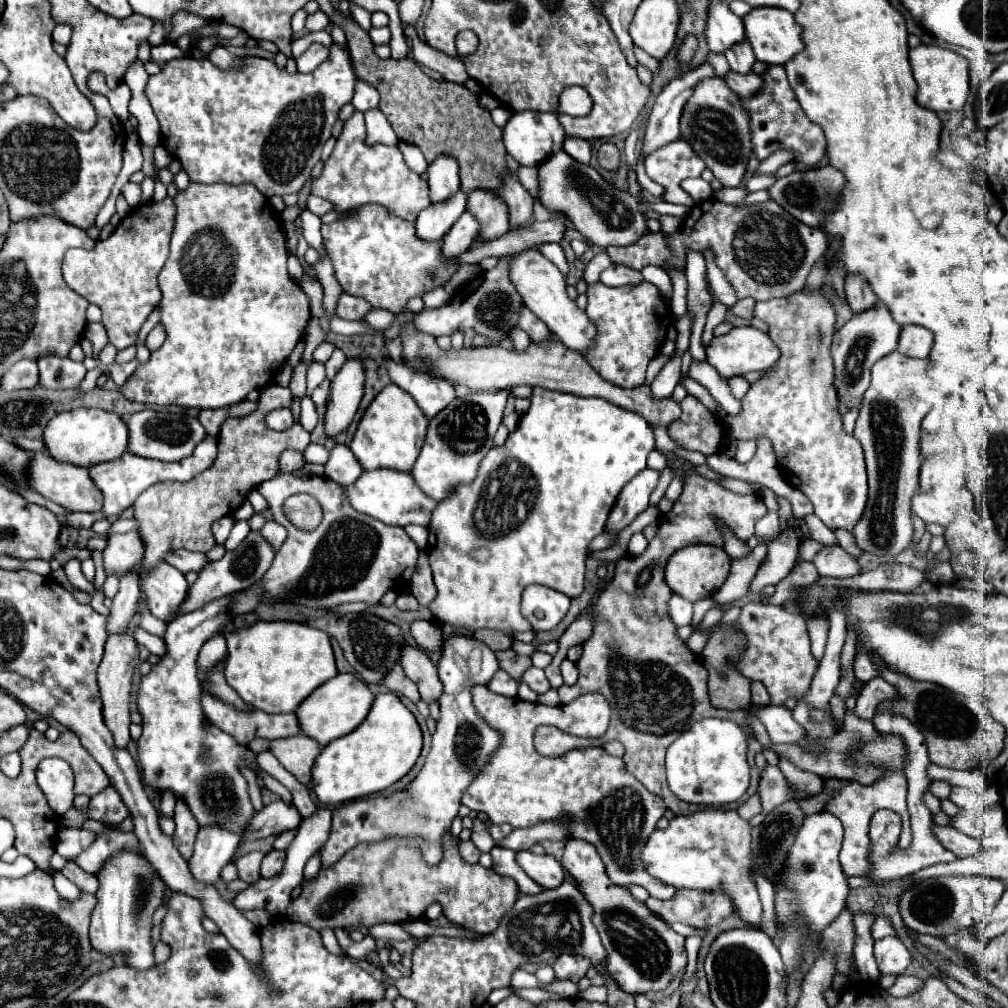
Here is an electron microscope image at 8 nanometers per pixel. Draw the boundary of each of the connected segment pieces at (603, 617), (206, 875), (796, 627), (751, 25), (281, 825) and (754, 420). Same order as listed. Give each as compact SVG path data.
M685 468L687 480L683 494L673 504L671 512L677 516L661 516L657 536L649 542L641 556L623 556L615 564L613 578L599 592L597 602L591 604L593 634L583 642L583 654L577 660L579 680L573 686L561 686L557 690L561 705L566 705L581 694L599 692L611 706L611 722L601 738L575 738L552 726L540 726L534 735L534 745L543 756L559 756L571 748L603 746L617 740L625 746L627 770L647 788L657 794L673 814L691 814L699 810L695 804L679 800L665 782L665 750L675 738L689 730L703 718L725 718L743 724L747 708L735 712L715 710L707 698L707 672L699 658L677 636L677 628L669 618L667 604L671 588L665 584L663 568L669 556L685 548L687 544L713 544L719 546L721 538L713 518L721 518L741 540L747 540L755 532L757 520L767 514L767 506L761 496L741 496L725 490L713 480L707 480L689 468Z
M201 826L195 842L195 852L189 860L193 876L201 882L215 884L221 868L233 858L239 846L239 834L221 830L221 826Z
M747 602L741 608L741 616L735 624L745 632L749 642L749 648L739 664L741 674L745 674L749 680L763 682L771 696L771 704L775 706L781 706L791 696L801 700L809 692L813 674L819 666L819 662L811 654L805 620L785 608L763 606L761 602Z
M753 8L749 14L743 16L745 36L753 46L755 58L765 64L785 64L797 52L803 50L801 42L801 26L795 22L793 14L783 8Z
M283 800L271 802L261 812L253 814L253 818L249 820L249 838L241 838L241 844L271 834L281 834L285 830L295 830L299 824L301 824L301 816L295 806L289 806Z
M817 288L801 290L787 298L757 302L755 316L769 326L769 336L781 350L781 358L775 366L765 370L765 374L757 382L749 386L749 392L741 400L741 416L725 416L723 424L727 426L727 432L737 440L769 438L783 478L811 500L815 516L831 530L843 528L847 532L853 532L867 504L867 474L861 444L855 436L843 430L843 418L839 414L839 396L837 388L833 386L833 358L829 354L829 346L835 334L835 308L825 296L825 292Z

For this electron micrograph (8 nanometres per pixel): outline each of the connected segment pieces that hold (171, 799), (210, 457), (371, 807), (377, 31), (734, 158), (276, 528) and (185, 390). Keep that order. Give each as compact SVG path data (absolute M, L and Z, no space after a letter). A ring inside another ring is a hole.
M163 792L163 796L161 796L161 806L159 806L159 810L163 812L163 814L167 814L167 816L173 816L173 808L175 808L175 796L173 796L173 792Z
M207 436L203 442L197 444L193 454L189 458L183 458L181 462L161 462L155 458L141 458L137 454L125 452L121 458L113 460L113 462L103 462L103 464L91 466L89 474L91 474L93 482L97 484L97 488L103 492L103 512L107 516L117 516L125 508L129 508L137 500L137 496L143 490L147 490L149 486L153 486L157 482L165 482L165 480L189 482L197 474L205 472L213 464L215 456L217 456L217 440L213 436Z
M453 634L443 644L437 670L443 682L443 696L439 704L441 718L433 734L431 752L421 772L403 792L389 796L369 796L335 808L331 836L321 848L321 866L327 868L335 864L343 856L343 852L361 842L377 842L389 836L421 836L425 862L441 862L443 832L451 828L451 820L457 816L465 788L485 766L489 754L499 746L499 734L489 728L485 720L481 720L471 704L471 686L487 684L499 670L499 662L495 652L489 650L483 642L477 642L471 636Z
M371 28L369 36L371 36L371 40L373 40L375 44L389 44L389 42L391 42L391 32L389 32L389 28Z
M707 78L695 86L693 96L683 108L681 116L681 138L685 138L693 150L703 158L707 168L725 188L735 188L741 184L749 156L753 154L751 134L749 134L749 114L741 106L739 96L729 90L723 78Z
M267 520L267 524L261 528L261 534L271 542L273 550L279 550L287 538L287 530L281 528L281 524L277 524L275 520Z
M191 182L185 190L181 190L175 196L175 206L177 206L177 216L175 216L175 228L171 234L171 254L159 274L159 288L163 292L163 298L159 304L159 312L161 312L159 324L163 324L167 338L159 350L151 352L151 360L137 368L137 374L133 374L133 378L125 384L125 388L121 392L125 394L125 398L143 402L143 404L161 404L161 406L177 404L177 406L185 406L185 408L227 408L227 406L243 402L251 390L261 390L263 386L267 386L267 382L273 378L273 374L279 368L283 368L283 362L287 360L287 356L291 354L295 344L301 340L301 334L311 316L309 300L307 300L305 292L301 290L301 286L295 280L291 280L291 276L287 272L289 250L285 244L283 226L281 226L279 218L275 216L275 212L269 208L267 198L261 192L257 192L255 186L249 186L249 184L227 186L225 182L205 186L205 184Z

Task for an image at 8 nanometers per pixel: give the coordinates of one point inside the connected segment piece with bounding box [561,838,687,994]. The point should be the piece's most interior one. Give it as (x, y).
(645, 954)

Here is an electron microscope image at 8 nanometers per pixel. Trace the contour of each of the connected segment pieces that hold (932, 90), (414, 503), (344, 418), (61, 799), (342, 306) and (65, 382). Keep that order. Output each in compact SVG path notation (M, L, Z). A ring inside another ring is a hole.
M917 46L909 50L909 62L917 82L917 104L933 112L957 112L963 110L969 96L969 64L953 50L939 46Z
M389 468L363 472L361 478L357 478L353 486L343 486L343 490L345 490L345 498L357 512L377 518L385 524L393 524L393 526L407 526L407 524L427 526L431 512L437 506L433 498L427 498L421 490L417 490L411 474L389 470Z
M361 356L347 358L343 368L331 380L331 394L325 414L325 432L329 436L337 436L351 424L363 396L363 384L365 366Z
M45 758L37 766L37 784L45 792L55 814L63 816L73 804L73 772L61 758Z
M341 294L337 302L337 316L345 320L358 321L362 320L365 314L371 310L371 305L363 298Z
M45 354L39 358L39 382L41 386L63 390L79 386L87 370L81 362L69 358L57 358L57 354Z

